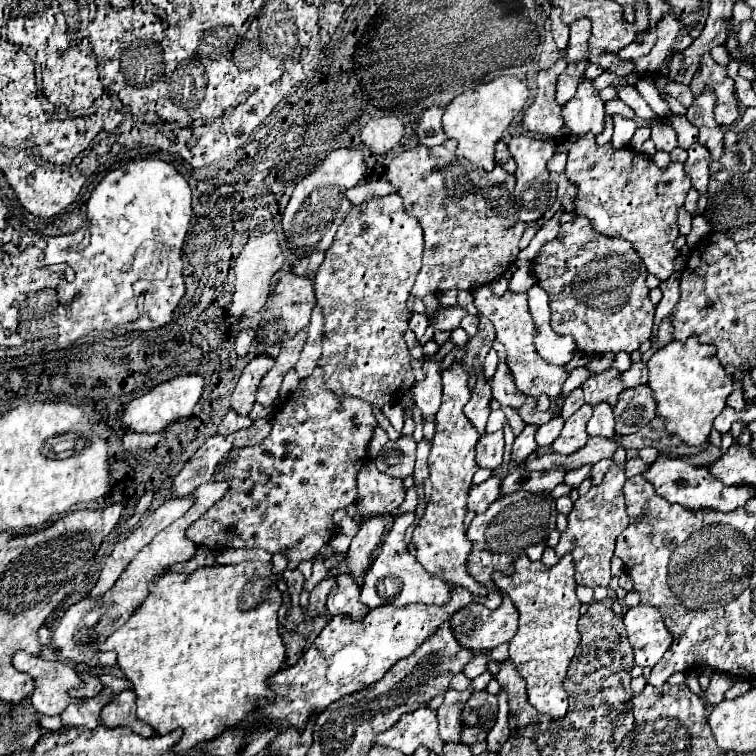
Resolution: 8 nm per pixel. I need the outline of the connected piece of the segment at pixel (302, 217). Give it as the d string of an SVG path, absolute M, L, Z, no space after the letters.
M338 148L332 150L312 174L302 178L292 198L282 214L282 228L286 234L286 244L296 258L310 256L316 250L328 250L338 226L344 222L346 214L352 210L352 202L346 200L346 190L354 188L360 180L366 178L366 162L362 150Z

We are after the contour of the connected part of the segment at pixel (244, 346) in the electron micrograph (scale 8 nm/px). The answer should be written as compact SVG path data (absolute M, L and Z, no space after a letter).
M252 328L240 330L240 332L236 334L235 350L238 356L243 357L248 353L252 340L254 340L254 330L252 330Z

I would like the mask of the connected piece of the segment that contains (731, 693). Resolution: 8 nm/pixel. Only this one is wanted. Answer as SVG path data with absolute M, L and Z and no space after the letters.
M738 680L728 692L726 692L726 700L734 700L738 696L742 696L744 692L748 692L752 688L752 684L748 680Z

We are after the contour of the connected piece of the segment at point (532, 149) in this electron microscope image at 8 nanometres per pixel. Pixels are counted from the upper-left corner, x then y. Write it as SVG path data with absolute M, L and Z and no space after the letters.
M516 136L510 140L508 144L512 158L518 164L516 170L516 190L514 190L514 198L518 202L518 214L520 220L526 224L532 224L536 220L540 220L556 202L556 186L550 184L550 172L546 168L546 162L552 158L554 154L554 144L548 140L536 140L530 136Z

